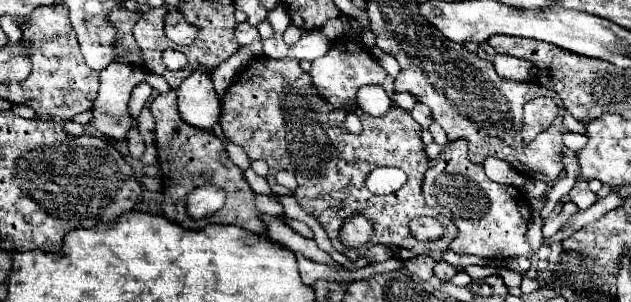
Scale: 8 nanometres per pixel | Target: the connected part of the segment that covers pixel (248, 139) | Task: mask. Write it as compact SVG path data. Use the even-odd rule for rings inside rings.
M261 56L261 58L251 60L247 70L241 72L241 76L233 82L233 86L227 88L225 96L221 98L221 130L223 130L223 134L233 144L239 144L251 160L261 158L269 164L271 172L267 174L267 182L275 194L289 194L287 188L283 188L275 182L275 174L279 170L289 170L297 176L299 186L293 192L293 196L299 200L303 210L307 210L311 216L315 216L319 220L319 224L323 226L327 236L333 240L333 246L337 252L345 254L351 260L355 258L353 250L345 248L339 242L339 230L351 216L363 214L373 222L373 244L385 244L389 248L403 248L413 254L431 256L433 260L439 262L443 258L443 254L449 250L451 240L457 236L457 228L453 228L451 220L449 220L447 238L441 238L437 242L419 242L409 234L409 222L413 218L433 216L433 214L429 214L431 210L421 196L421 180L423 180L423 174L425 174L427 162L429 162L425 156L423 142L421 142L421 126L411 118L409 112L401 112L395 108L391 108L381 118L375 118L363 110L357 110L357 114L363 124L363 132L359 136L351 134L345 128L345 116L347 116L345 110L335 110L333 106L327 106L327 102L323 102L323 98L317 94L317 90L313 86L309 73L301 69L295 58L273 60L273 58ZM379 166L401 168L407 174L407 184L401 190L397 190L397 194L389 194L389 196L371 194L365 188L365 180L371 174L371 170L375 170Z

